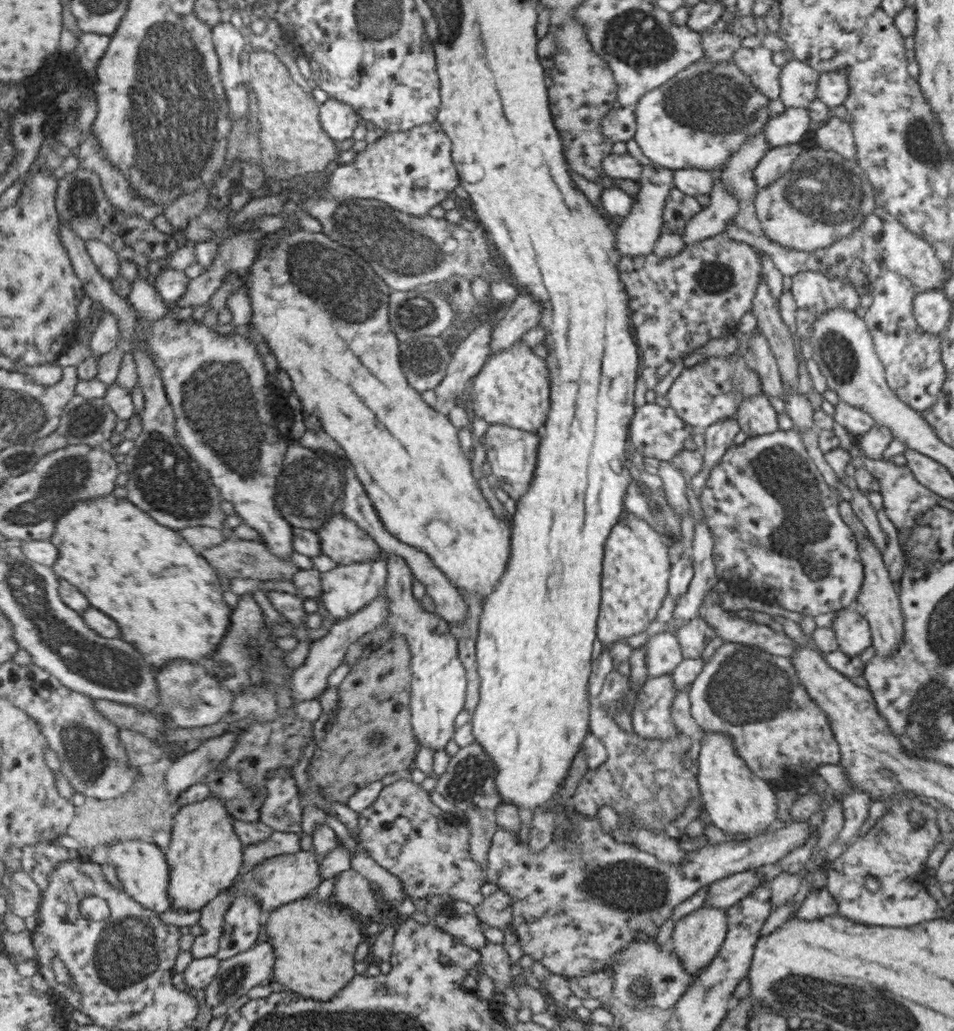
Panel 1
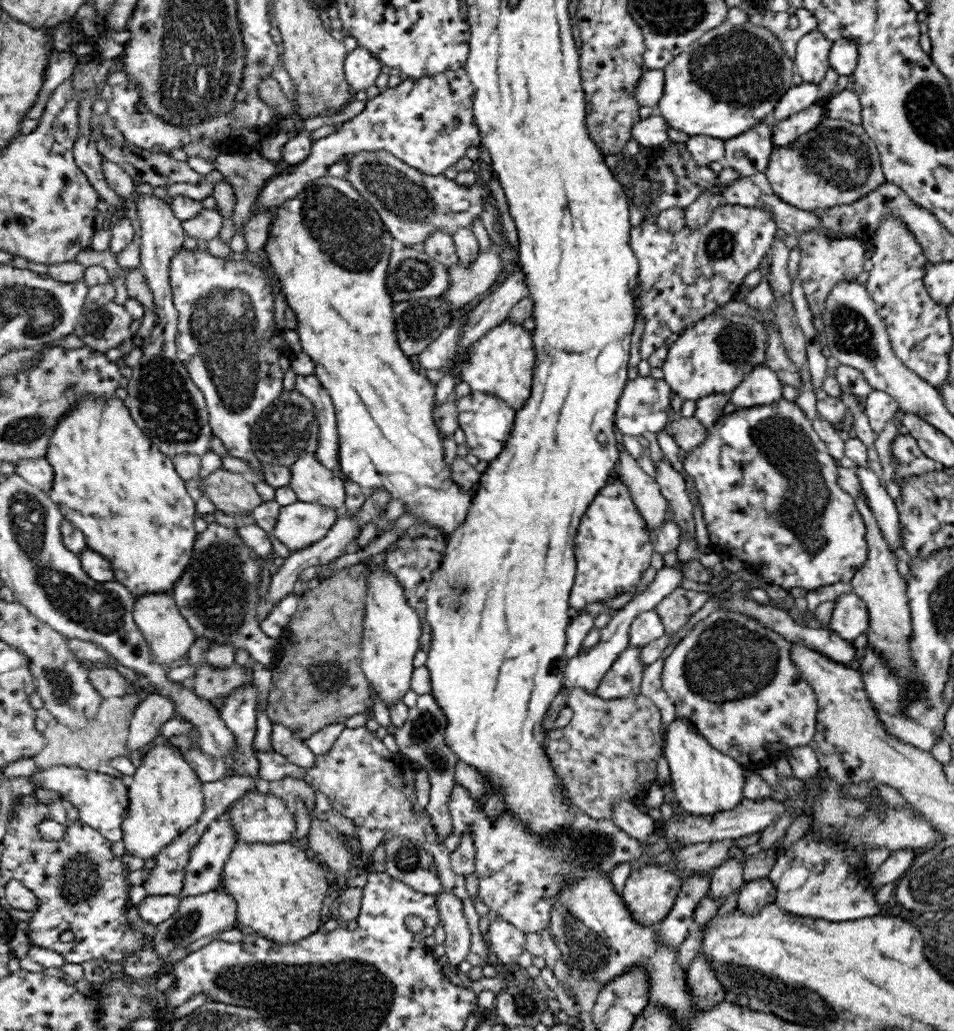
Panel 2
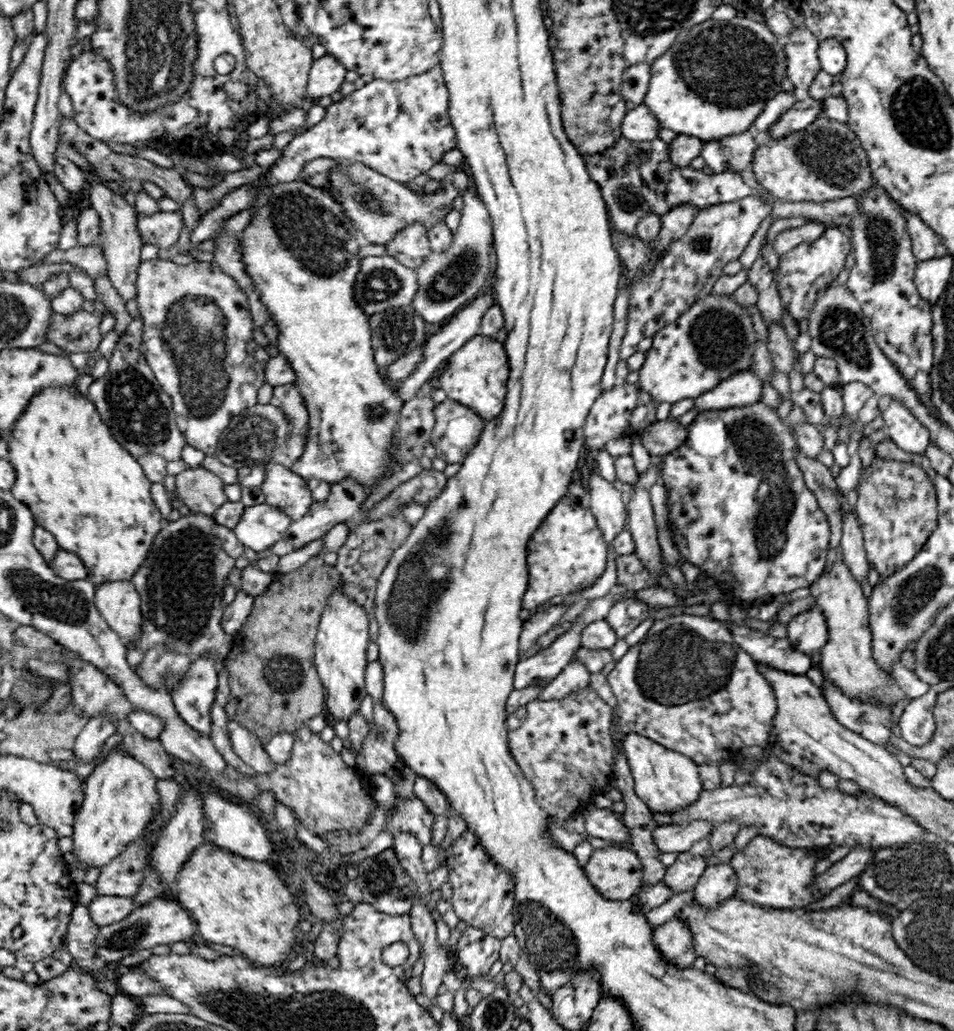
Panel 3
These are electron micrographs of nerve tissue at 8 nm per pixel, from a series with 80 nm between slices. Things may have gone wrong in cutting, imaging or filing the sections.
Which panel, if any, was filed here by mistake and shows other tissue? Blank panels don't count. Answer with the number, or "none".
none

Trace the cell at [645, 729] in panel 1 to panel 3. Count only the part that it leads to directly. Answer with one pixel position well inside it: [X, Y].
[575, 676]

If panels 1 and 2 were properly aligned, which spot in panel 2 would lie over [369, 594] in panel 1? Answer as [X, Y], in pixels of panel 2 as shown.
[321, 528]

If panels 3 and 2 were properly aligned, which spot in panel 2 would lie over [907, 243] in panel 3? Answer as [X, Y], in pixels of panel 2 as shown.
[923, 249]

